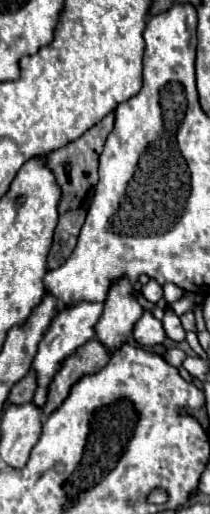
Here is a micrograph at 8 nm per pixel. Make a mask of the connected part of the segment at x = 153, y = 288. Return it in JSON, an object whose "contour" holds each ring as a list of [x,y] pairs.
{"contour":[[[150,279],[150,281],[148,281],[148,285],[146,285],[146,287],[142,287],[142,295],[144,295],[148,301],[158,303],[158,301],[162,299],[162,287],[160,287],[154,279]]]}

